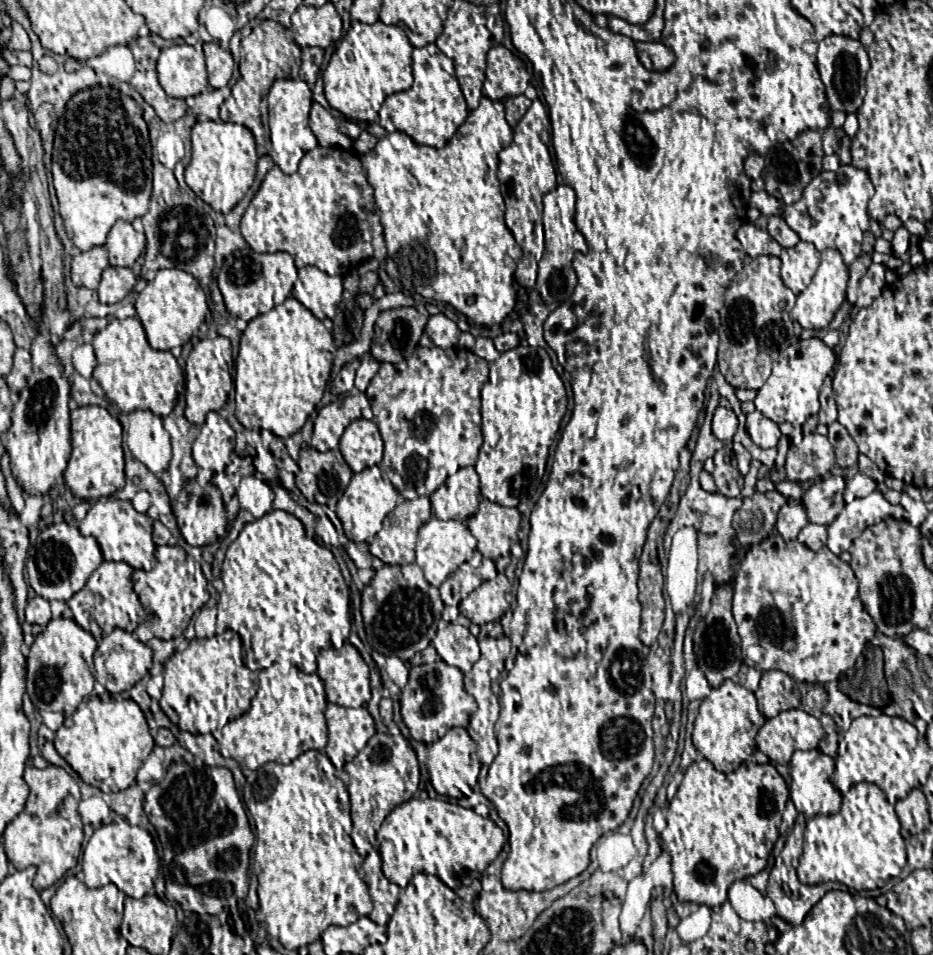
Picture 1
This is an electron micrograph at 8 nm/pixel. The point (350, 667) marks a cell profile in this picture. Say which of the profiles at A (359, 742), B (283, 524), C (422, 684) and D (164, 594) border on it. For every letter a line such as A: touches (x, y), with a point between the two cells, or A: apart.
A: touches (347, 706)
B: touches (324, 649)
C: apart
D: apart

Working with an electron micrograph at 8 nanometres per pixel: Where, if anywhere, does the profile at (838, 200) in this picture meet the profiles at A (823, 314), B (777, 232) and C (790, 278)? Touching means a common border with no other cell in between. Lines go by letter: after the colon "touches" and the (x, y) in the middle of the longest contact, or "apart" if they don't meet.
A: touches (837, 251)
B: touches (787, 224)
C: touches (812, 244)

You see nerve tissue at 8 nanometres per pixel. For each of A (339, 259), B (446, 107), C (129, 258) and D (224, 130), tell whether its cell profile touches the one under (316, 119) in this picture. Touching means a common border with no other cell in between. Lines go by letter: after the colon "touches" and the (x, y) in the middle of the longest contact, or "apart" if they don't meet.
A: touches (335, 147)
B: apart
C: apart
D: apart

